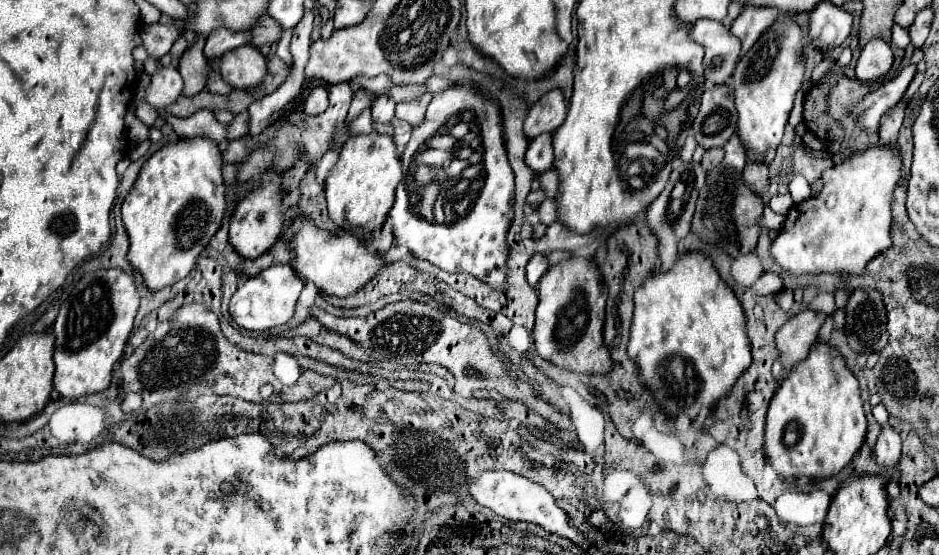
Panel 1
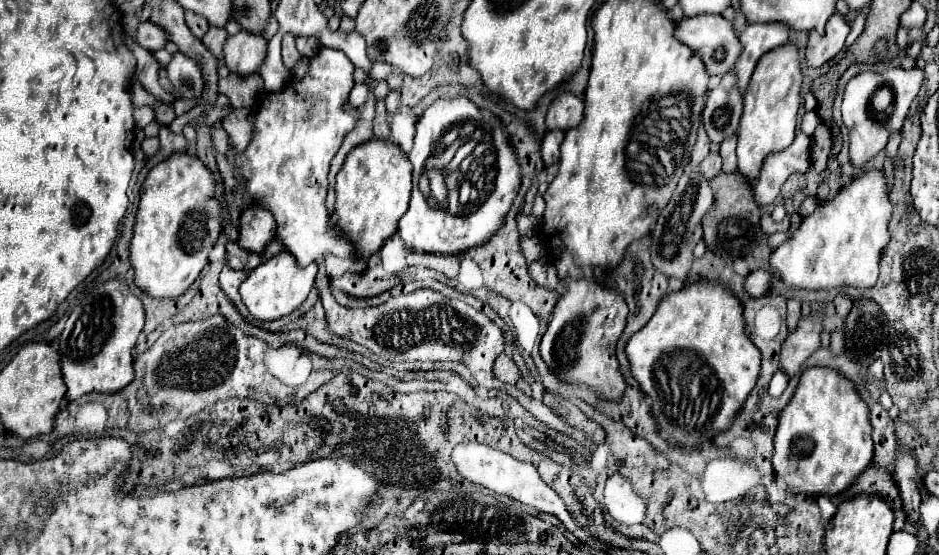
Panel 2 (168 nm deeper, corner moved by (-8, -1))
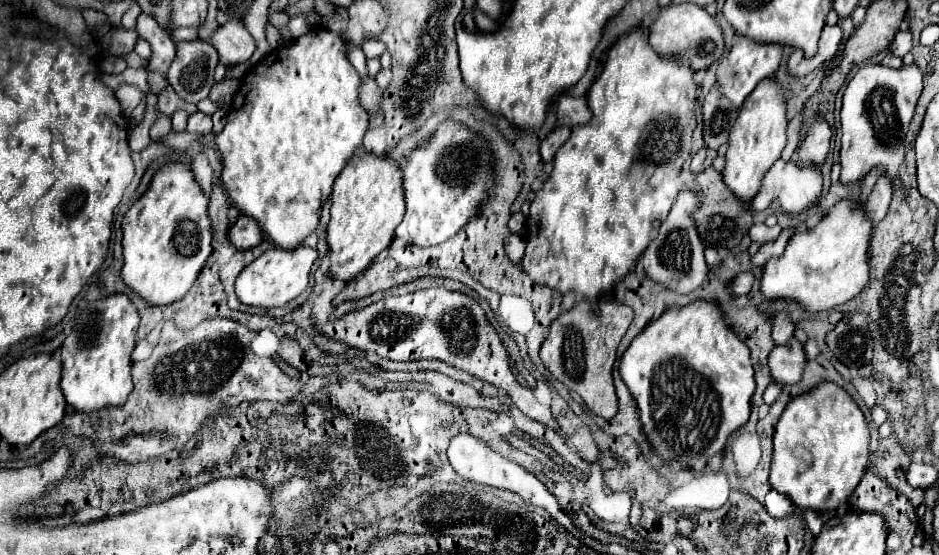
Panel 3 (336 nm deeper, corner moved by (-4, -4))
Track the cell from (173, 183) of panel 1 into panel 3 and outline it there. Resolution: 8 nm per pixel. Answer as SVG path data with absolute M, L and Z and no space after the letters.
M167 163L151 179L143 197L127 211L123 219L123 257L125 265L121 277L137 295L149 305L169 305L181 301L193 287L201 267L213 253L211 221L207 217L207 197L195 181L193 171L185 163Z

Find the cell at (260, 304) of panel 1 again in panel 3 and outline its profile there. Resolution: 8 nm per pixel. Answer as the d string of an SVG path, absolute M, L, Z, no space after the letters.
M301 245L293 251L285 251L277 247L269 249L239 273L235 281L235 293L241 303L251 307L261 307L261 309L283 307L285 303L293 301L307 289L309 271L315 259L317 259L317 249L311 249L307 245Z

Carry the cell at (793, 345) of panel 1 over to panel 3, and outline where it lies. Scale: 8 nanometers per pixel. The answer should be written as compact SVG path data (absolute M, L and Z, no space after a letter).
M791 337L787 345L777 345L769 353L771 377L779 385L795 385L795 383L799 383L805 363L807 363L805 349L795 337Z

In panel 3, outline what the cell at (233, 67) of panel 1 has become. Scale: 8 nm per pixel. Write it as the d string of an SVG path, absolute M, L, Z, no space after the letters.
M229 19L213 33L213 47L219 53L219 63L225 67L245 63L255 51L255 39L245 25L237 19Z

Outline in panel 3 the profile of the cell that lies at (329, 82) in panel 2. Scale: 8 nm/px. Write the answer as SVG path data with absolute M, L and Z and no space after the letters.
M311 27L301 39L279 45L261 59L235 95L223 131L215 135L223 159L221 183L229 199L261 225L267 239L285 251L303 245L317 229L321 205L327 199L323 191L331 191L335 177L343 171L353 151L363 147L369 117L359 105L359 89L361 81L347 59L347 45L341 35L325 27Z

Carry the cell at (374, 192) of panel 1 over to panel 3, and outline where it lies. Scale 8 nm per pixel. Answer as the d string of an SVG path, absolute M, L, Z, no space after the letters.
M363 149L355 151L335 179L331 193L333 205L327 227L331 277L351 281L357 273L365 271L383 249L389 247L405 213L403 193L403 175L393 159L377 157L373 153L365 153Z

